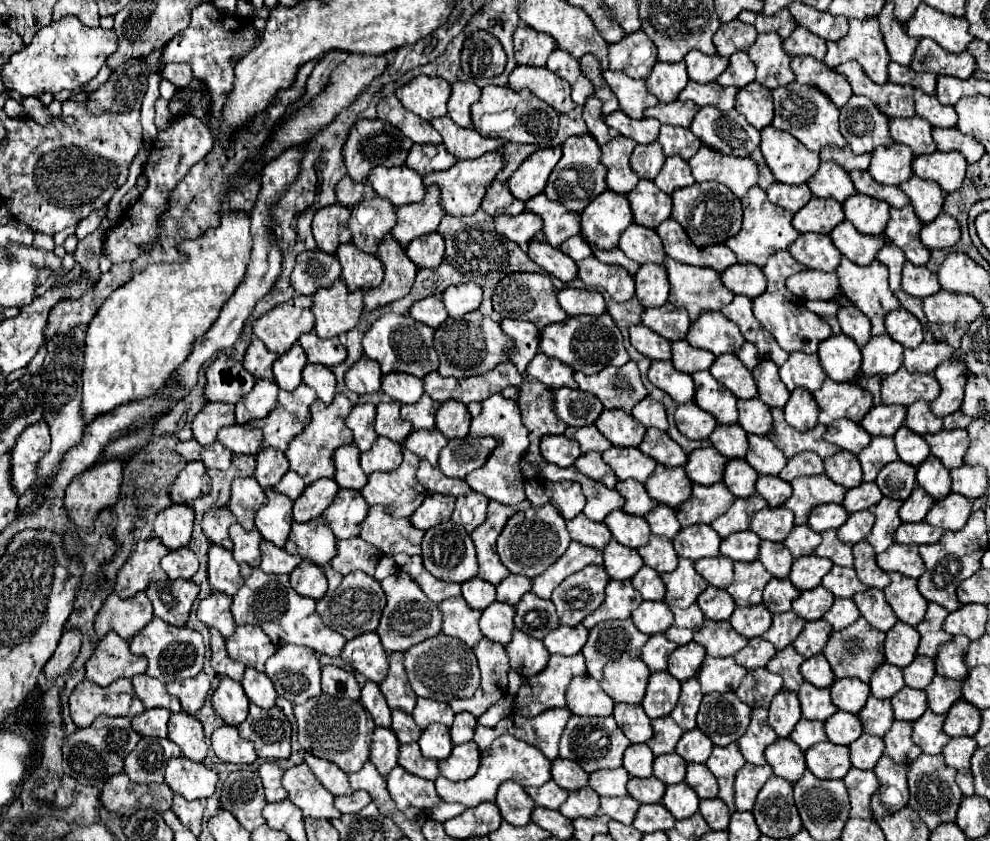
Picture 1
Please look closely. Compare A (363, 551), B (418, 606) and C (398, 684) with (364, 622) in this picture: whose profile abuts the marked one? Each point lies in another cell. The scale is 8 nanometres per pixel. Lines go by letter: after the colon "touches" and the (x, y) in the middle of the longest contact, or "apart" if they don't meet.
A: touches (359, 570)
B: touches (384, 607)
C: apart

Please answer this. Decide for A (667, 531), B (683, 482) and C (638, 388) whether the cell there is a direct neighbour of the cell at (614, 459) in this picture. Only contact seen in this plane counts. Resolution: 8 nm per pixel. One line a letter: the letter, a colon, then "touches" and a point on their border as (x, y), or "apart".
A: apart
B: touches (651, 474)
C: apart

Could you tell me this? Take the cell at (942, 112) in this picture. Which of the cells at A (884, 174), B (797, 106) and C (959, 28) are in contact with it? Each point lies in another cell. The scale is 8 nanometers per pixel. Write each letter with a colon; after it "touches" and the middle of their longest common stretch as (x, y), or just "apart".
A: apart
B: apart
C: apart

